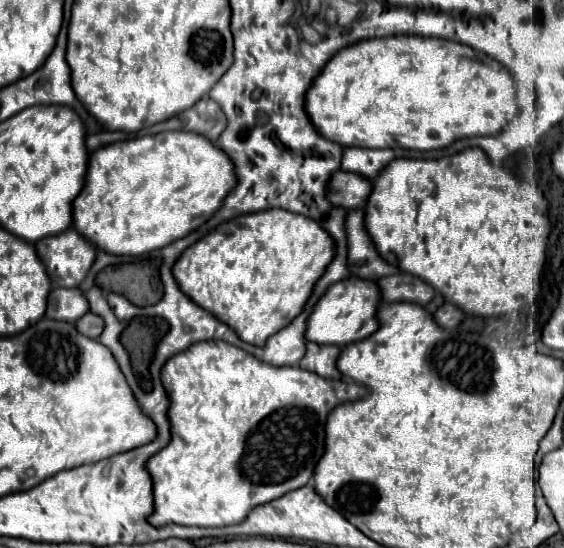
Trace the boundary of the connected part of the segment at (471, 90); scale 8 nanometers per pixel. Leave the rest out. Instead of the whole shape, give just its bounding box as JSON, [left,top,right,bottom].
[304,35,516,149]

